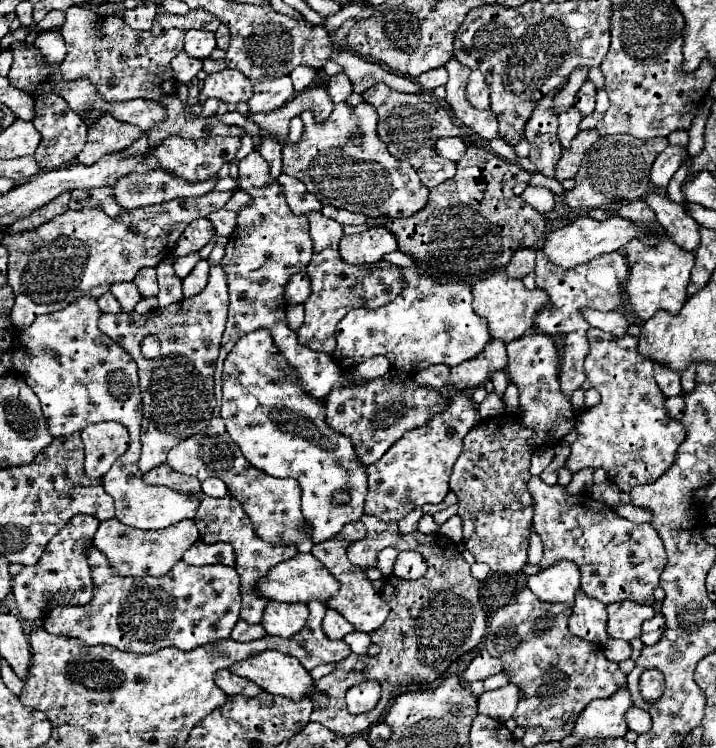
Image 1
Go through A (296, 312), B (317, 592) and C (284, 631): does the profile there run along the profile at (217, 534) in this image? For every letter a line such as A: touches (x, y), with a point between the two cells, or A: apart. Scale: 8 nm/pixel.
A: apart
B: touches (267, 573)
C: touches (262, 611)

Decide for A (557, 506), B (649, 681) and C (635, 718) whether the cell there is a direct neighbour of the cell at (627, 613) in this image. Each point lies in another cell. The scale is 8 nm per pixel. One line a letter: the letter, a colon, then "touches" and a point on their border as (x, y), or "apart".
A: touches (631, 601)
B: apart
C: apart

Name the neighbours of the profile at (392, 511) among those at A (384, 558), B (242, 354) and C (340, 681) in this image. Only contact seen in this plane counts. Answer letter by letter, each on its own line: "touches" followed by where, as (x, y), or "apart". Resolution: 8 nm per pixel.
A: apart
B: touches (367, 490)
C: touches (379, 518)

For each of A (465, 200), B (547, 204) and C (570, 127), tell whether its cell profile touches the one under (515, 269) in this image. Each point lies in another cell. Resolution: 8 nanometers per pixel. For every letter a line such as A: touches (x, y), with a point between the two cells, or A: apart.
A: touches (515, 250)
B: apart
C: apart

